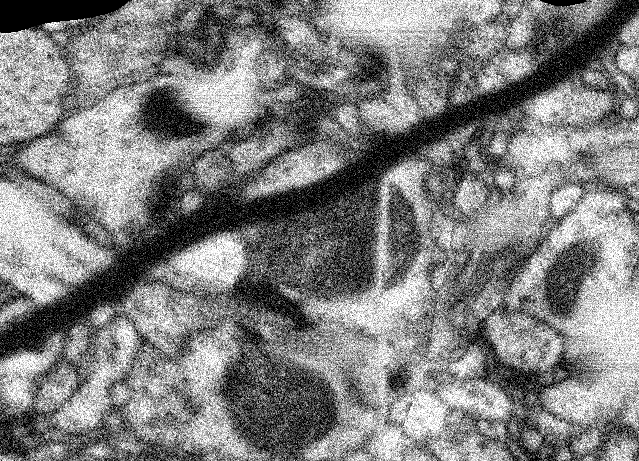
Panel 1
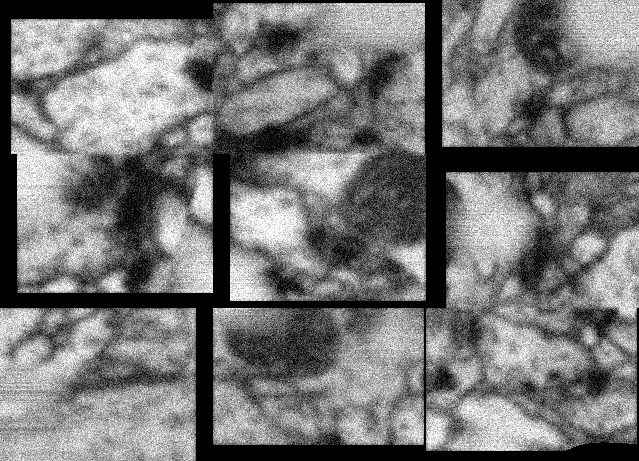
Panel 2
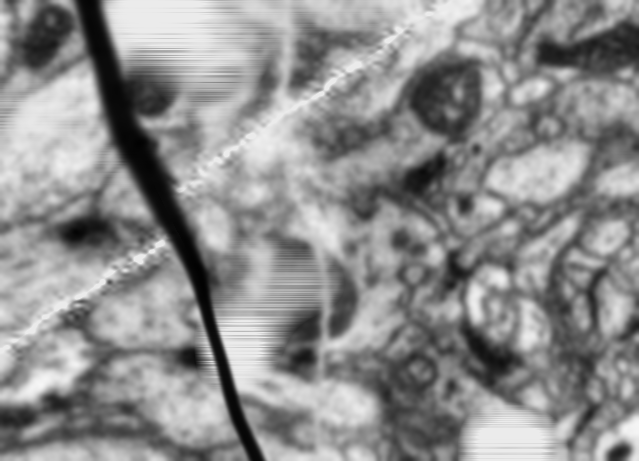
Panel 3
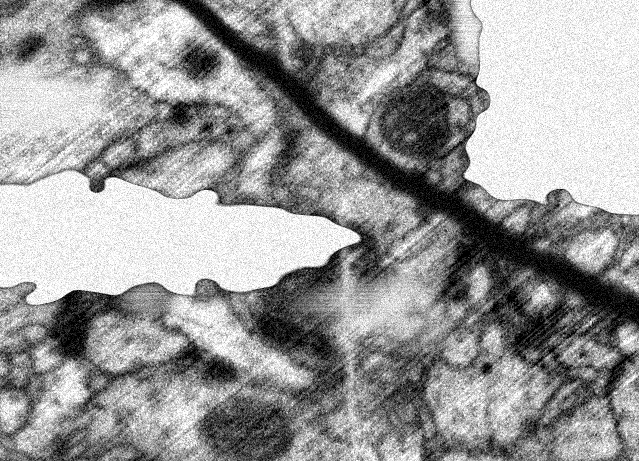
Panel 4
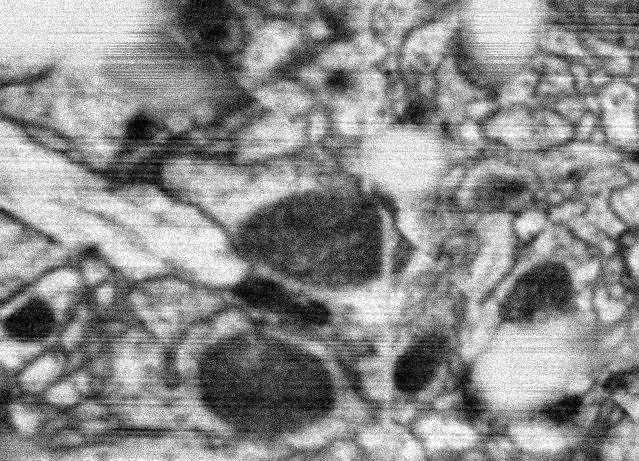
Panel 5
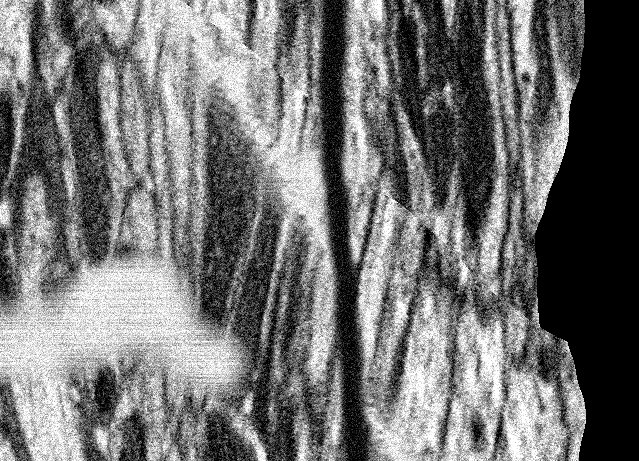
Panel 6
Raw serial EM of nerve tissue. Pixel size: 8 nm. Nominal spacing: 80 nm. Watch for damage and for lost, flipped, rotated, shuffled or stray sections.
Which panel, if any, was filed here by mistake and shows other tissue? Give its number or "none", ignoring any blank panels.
6

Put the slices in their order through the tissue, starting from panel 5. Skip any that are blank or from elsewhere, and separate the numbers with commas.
5, 1, 2, 4, 3

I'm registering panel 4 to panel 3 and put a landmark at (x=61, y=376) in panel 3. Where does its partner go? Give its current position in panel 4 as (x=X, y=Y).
(x=70, y=410)

